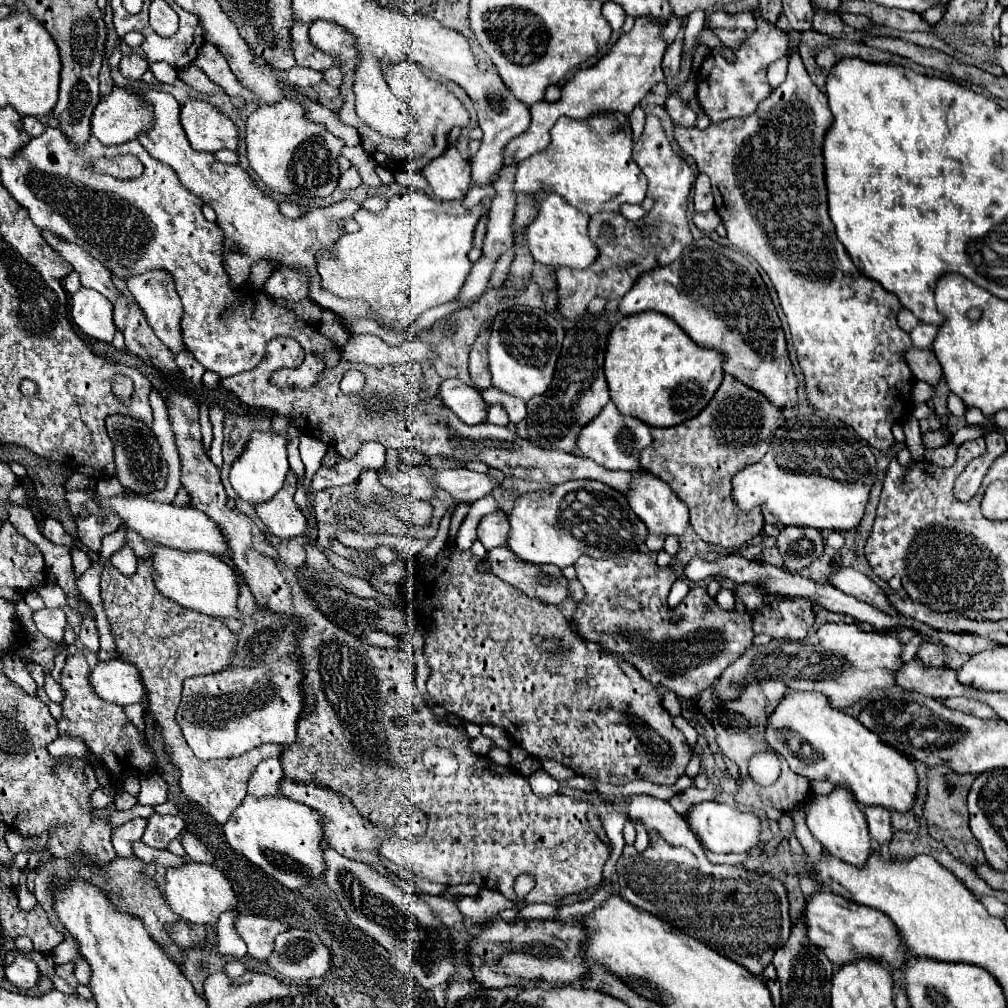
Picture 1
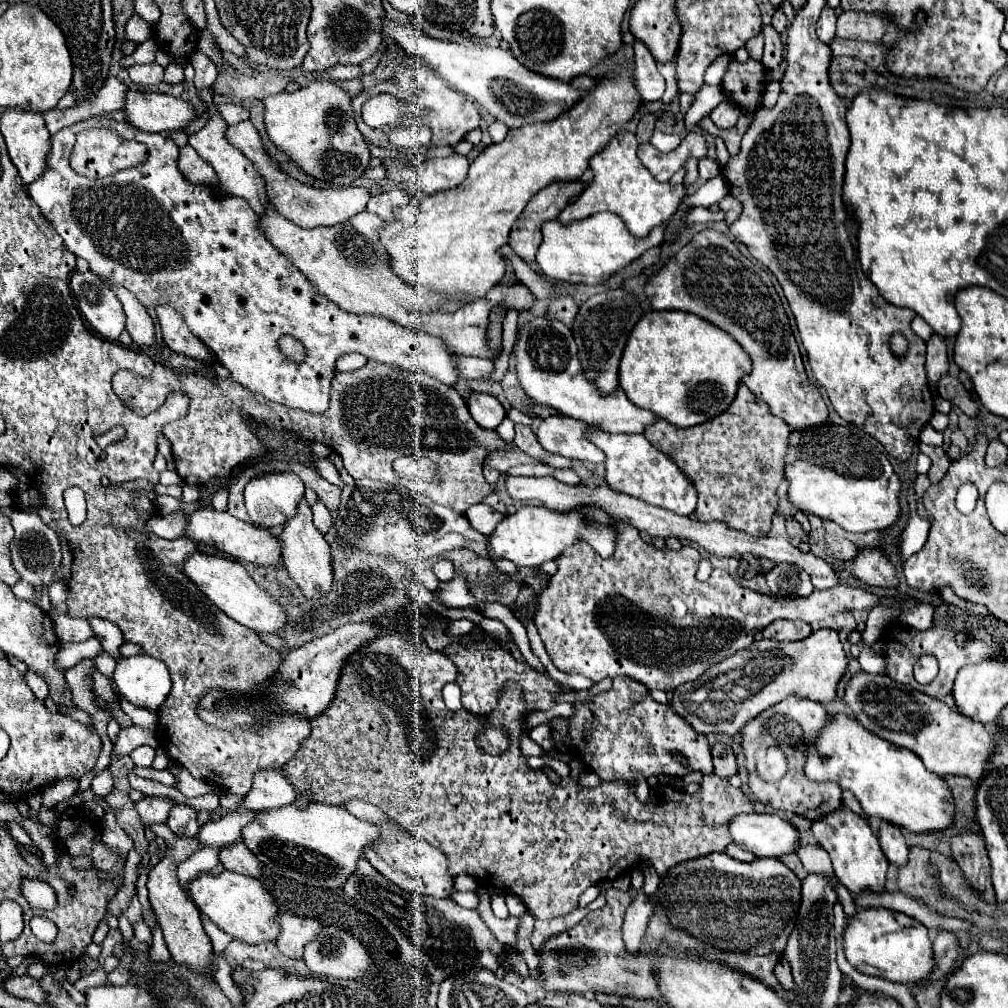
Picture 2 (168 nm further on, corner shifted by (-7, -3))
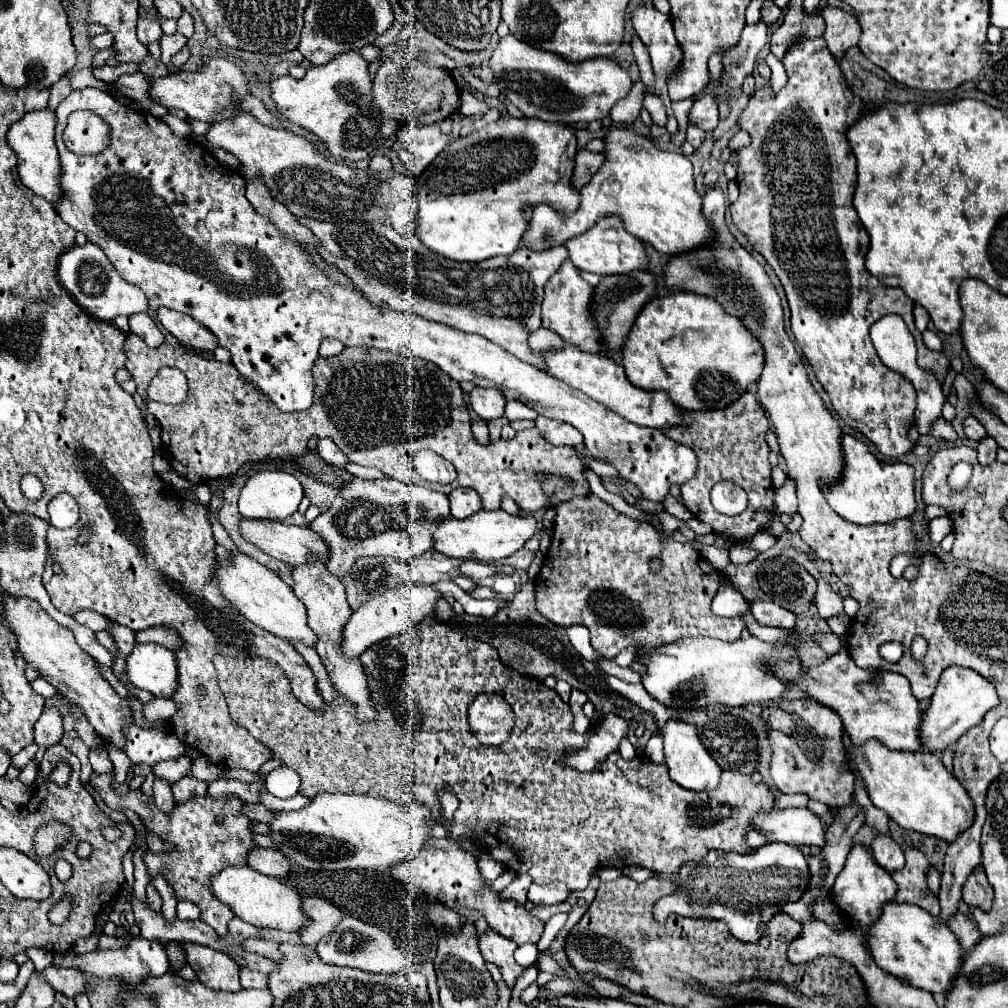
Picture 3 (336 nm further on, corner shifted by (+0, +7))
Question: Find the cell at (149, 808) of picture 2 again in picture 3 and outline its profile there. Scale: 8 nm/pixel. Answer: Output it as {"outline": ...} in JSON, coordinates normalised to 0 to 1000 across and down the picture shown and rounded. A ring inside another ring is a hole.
{"outline":[[[181,749],[181,751],[175,751],[175,753],[155,757],[153,767],[155,767],[155,771],[161,771],[161,773],[167,773],[169,777],[175,777],[179,771],[187,769],[188,763],[190,763],[190,751]]]}

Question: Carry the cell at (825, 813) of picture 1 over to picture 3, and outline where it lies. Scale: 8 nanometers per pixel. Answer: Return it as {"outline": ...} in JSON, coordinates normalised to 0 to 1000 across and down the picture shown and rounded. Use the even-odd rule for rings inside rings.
{"outline":[[[847,838],[841,846],[835,866],[829,870],[829,876],[827,876],[827,882],[823,884],[823,888],[825,888],[825,894],[831,894],[835,904],[839,904],[847,914],[851,914],[857,922],[861,922],[873,910],[875,900],[879,896],[887,894],[889,882],[891,880],[889,880],[885,868],[879,862],[871,860],[863,842],[859,842],[855,838]]]}

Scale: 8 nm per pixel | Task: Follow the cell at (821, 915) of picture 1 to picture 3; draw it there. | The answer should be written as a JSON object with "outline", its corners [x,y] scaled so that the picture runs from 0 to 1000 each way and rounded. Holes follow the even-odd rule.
{"outline":[[[881,896],[873,912],[861,922],[861,938],[875,961],[923,985],[940,985],[956,951],[956,941],[940,918],[911,902],[911,898]]]}

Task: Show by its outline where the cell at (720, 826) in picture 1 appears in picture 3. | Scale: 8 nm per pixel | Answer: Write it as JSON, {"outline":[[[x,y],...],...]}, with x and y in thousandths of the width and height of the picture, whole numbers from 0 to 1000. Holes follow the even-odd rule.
{"outline":[[[802,801],[794,803],[766,803],[748,811],[748,822],[756,824],[762,834],[776,834],[784,838],[817,838],[815,814]]]}

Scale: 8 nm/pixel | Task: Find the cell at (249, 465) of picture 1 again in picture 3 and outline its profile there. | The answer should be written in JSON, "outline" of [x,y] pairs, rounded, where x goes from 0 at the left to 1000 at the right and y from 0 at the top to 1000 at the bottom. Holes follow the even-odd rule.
{"outline":[[[260,467],[254,469],[244,477],[244,481],[238,487],[238,511],[242,515],[270,515],[270,517],[282,517],[284,513],[292,511],[296,507],[296,501],[300,497],[300,481],[298,477],[284,467]]]}

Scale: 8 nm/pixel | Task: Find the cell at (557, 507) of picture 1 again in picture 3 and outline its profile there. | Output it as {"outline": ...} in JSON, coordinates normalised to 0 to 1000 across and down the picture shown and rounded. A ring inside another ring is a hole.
{"outline":[[[476,505],[474,509],[462,515],[452,515],[448,511],[438,515],[435,525],[429,531],[429,537],[431,537],[429,547],[450,555],[472,555],[480,559],[490,559],[498,553],[512,549],[530,529],[532,529],[532,515],[528,511],[508,513],[498,505],[494,507]]]}

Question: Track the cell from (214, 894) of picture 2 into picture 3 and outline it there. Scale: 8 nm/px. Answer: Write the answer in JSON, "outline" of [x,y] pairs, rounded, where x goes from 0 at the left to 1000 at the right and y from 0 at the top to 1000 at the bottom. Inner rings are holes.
{"outline":[[[224,860],[210,870],[210,886],[228,902],[234,910],[260,922],[280,922],[286,926],[298,926],[308,916],[308,910],[300,904],[300,890],[288,878],[260,868],[248,860]]]}

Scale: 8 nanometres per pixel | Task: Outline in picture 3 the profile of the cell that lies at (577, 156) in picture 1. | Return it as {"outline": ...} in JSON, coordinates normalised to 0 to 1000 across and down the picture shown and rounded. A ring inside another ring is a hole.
{"outline":[[[613,124],[601,134],[599,152],[601,162],[575,188],[577,201],[571,211],[556,215],[544,203],[534,203],[530,207],[528,221],[520,231],[520,241],[528,249],[542,249],[558,243],[563,237],[581,231],[595,215],[603,213],[613,213],[621,229],[645,241],[655,251],[675,253],[679,249],[708,243],[708,227],[696,211],[696,195],[690,191],[687,162],[681,154],[655,150],[641,136]]]}

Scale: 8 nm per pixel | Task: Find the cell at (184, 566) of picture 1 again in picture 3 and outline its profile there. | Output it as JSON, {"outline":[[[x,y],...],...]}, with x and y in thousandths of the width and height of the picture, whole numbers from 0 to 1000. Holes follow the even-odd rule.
{"outline":[[[230,551],[230,561],[214,561],[214,574],[220,584],[220,590],[230,596],[252,620],[288,638],[300,636],[306,642],[312,642],[312,626],[306,622],[304,602],[300,600],[300,596],[296,596],[290,582],[282,578],[270,564],[248,555],[246,551]]]}

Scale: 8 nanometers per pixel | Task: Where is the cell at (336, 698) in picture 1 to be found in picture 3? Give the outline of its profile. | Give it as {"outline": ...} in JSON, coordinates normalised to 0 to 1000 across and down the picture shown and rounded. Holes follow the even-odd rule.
{"outline":[[[421,614],[415,622],[409,622],[405,624],[403,628],[397,628],[397,630],[391,630],[391,632],[385,632],[381,636],[375,636],[373,640],[369,640],[367,644],[363,644],[359,648],[359,658],[363,660],[363,670],[365,670],[365,678],[367,678],[367,686],[369,686],[369,695],[375,703],[375,711],[371,715],[367,715],[365,719],[357,719],[353,715],[353,703],[339,691],[335,689],[335,697],[333,699],[323,699],[321,705],[317,707],[312,707],[312,705],[303,701],[292,689],[287,680],[287,676],[280,668],[280,664],[268,656],[268,654],[250,654],[250,652],[236,652],[236,654],[228,654],[224,656],[224,652],[212,652],[212,660],[216,664],[216,676],[218,676],[218,684],[222,686],[224,689],[224,695],[226,695],[226,703],[228,703],[228,709],[230,713],[240,719],[242,723],[248,725],[250,731],[254,731],[256,735],[260,735],[264,741],[270,743],[272,751],[282,755],[284,761],[292,763],[298,773],[300,773],[300,779],[298,779],[298,787],[302,787],[304,791],[313,791],[317,787],[357,787],[357,789],[371,789],[371,791],[381,791],[381,793],[387,793],[387,795],[395,795],[399,799],[405,799],[409,795],[419,795],[419,797],[425,797],[429,799],[433,805],[437,803],[435,799],[435,791],[433,791],[433,783],[446,783],[454,789],[456,793],[456,801],[454,805],[450,807],[450,813],[448,816],[444,818],[442,813],[438,811],[438,818],[446,824],[446,830],[448,832],[454,832],[458,828],[464,828],[464,830],[470,830],[470,832],[476,832],[484,842],[486,842],[486,848],[494,854],[498,854],[504,862],[508,864],[516,864],[516,866],[524,866],[528,868],[528,872],[536,878],[540,876],[548,876],[548,874],[560,874],[562,878],[565,878],[567,884],[577,884],[581,882],[585,870],[587,870],[587,864],[593,864],[597,860],[627,860],[627,858],[635,858],[635,860],[641,860],[649,866],[671,866],[677,858],[685,856],[685,854],[694,854],[696,850],[700,850],[700,846],[704,842],[716,842],[716,844],[728,844],[728,846],[746,846],[748,842],[740,836],[740,826],[746,822],[746,811],[754,805],[764,805],[768,803],[768,789],[766,785],[762,783],[762,779],[758,777],[750,777],[744,769],[736,769],[736,767],[726,767],[726,765],[718,765],[716,767],[716,775],[712,779],[712,783],[708,785],[702,785],[702,787],[690,787],[690,785],[681,785],[679,781],[675,781],[673,777],[669,777],[665,771],[663,771],[663,763],[659,757],[649,757],[647,753],[643,751],[629,751],[629,753],[619,753],[615,749],[615,745],[609,745],[595,763],[591,765],[583,765],[583,767],[577,767],[577,765],[571,765],[567,761],[562,761],[556,753],[558,749],[558,743],[569,739],[571,743],[577,739],[577,735],[581,735],[585,731],[585,727],[589,727],[589,719],[585,719],[581,723],[581,727],[571,727],[569,725],[569,707],[565,705],[565,699],[560,697],[556,693],[556,689],[548,684],[544,684],[538,676],[534,674],[528,674],[528,672],[520,672],[516,668],[510,668],[510,664],[502,662],[496,652],[494,652],[494,646],[472,634],[472,632],[464,632],[462,628],[458,626],[452,626],[452,624],[446,624],[442,622],[438,616],[435,614]],[[474,688],[492,688],[492,689],[498,689],[502,695],[506,695],[508,703],[512,705],[512,717],[510,717],[510,725],[506,727],[506,733],[500,735],[498,739],[478,739],[474,735],[474,731],[466,725],[466,719],[464,719],[464,699],[466,695],[474,689]]]}

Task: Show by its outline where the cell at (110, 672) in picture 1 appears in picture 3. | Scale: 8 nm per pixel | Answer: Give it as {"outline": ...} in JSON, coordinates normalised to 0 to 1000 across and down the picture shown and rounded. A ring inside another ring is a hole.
{"outline":[[[155,638],[135,640],[125,654],[125,668],[129,678],[155,691],[171,691],[177,684],[175,648]]]}

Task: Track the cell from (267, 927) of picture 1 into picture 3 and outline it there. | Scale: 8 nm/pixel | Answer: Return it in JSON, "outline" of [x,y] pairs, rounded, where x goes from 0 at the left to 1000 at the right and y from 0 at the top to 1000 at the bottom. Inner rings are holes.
{"outline":[[[304,890],[300,900],[302,906],[310,910],[310,916],[298,924],[298,934],[308,939],[312,939],[319,930],[327,928],[335,918],[335,914],[339,914],[339,910],[345,910],[341,902],[333,900],[331,896],[319,890]]]}

